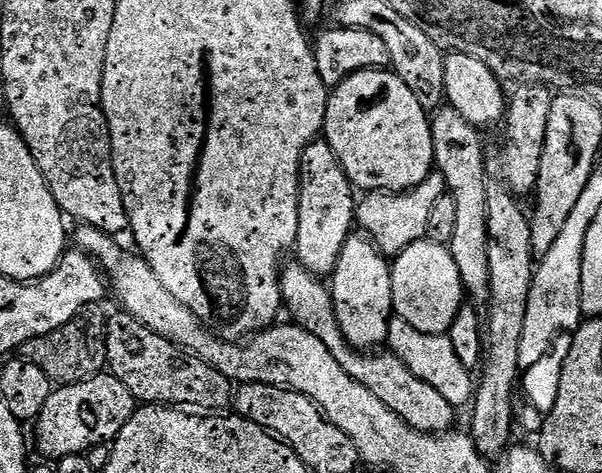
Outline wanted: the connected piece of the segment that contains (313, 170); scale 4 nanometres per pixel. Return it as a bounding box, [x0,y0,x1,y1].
[294,139,358,278]

